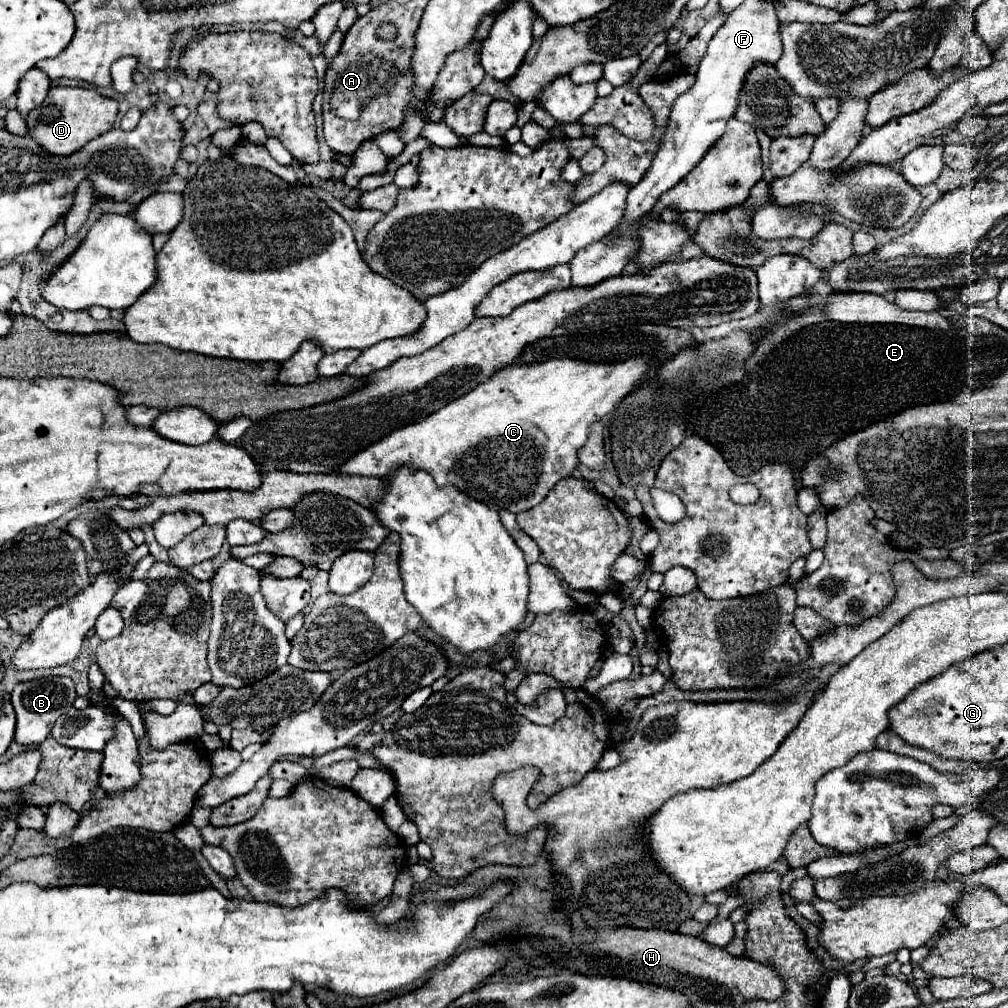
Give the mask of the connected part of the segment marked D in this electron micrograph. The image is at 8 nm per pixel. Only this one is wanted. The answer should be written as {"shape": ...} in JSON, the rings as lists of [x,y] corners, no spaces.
{"shape":[[[53,86],[43,100],[41,106],[37,106],[27,116],[27,128],[29,136],[35,138],[47,152],[57,156],[69,156],[77,152],[81,146],[97,138],[99,134],[111,130],[117,120],[117,102],[87,88],[63,88]]]}

